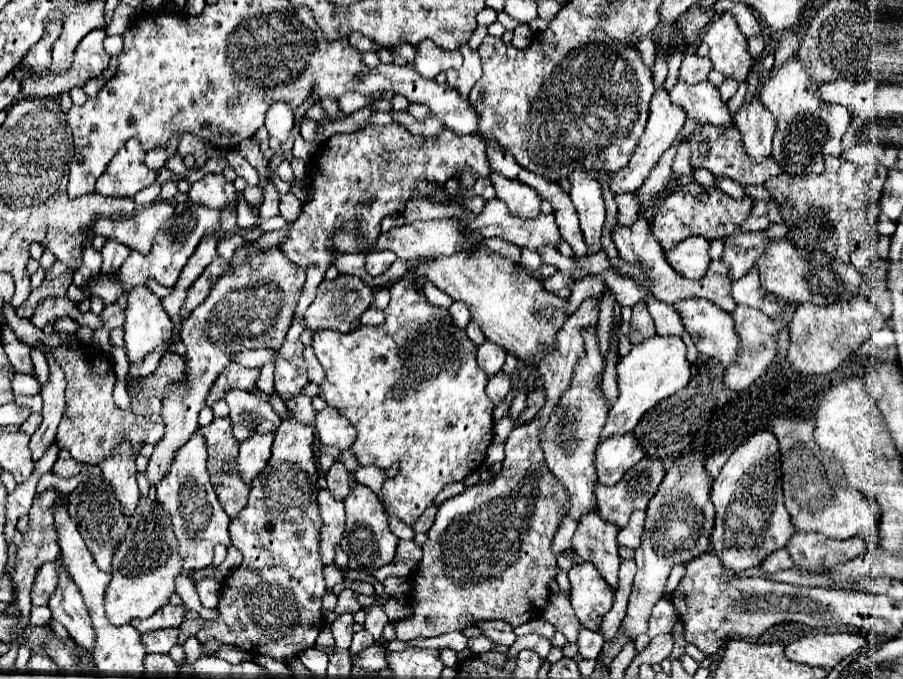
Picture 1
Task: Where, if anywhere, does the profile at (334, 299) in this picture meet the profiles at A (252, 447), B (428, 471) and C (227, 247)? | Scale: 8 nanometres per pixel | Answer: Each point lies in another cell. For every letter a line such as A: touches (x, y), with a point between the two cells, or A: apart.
A: apart
B: touches (336, 330)
C: apart

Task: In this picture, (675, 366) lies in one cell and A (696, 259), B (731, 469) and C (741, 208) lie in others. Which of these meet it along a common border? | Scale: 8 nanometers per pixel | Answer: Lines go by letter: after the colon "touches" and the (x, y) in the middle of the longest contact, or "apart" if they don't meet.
A: apart
B: apart
C: apart

